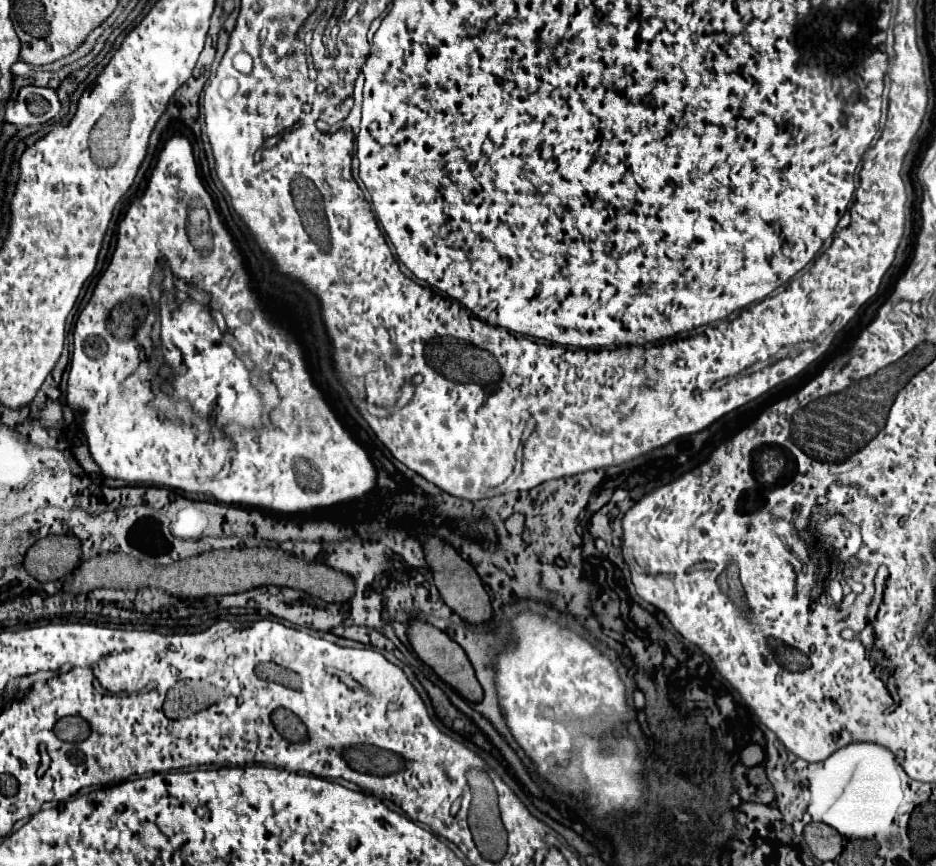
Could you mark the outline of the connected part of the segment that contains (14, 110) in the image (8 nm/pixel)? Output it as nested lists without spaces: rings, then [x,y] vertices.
[[[23,87],[15,103],[9,103],[5,109],[5,121],[17,127],[45,125],[55,119],[61,111],[61,101],[53,89],[45,87]]]

